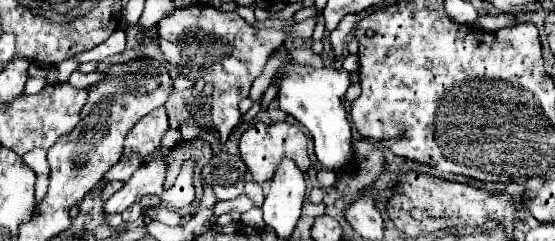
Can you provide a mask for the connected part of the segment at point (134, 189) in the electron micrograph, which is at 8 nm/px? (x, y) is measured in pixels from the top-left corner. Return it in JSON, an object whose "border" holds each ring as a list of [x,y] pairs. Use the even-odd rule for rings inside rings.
{"border":[[[155,155],[149,163],[141,165],[139,171],[133,173],[133,177],[125,183],[121,191],[111,195],[103,203],[103,215],[123,213],[129,205],[139,203],[141,197],[145,195],[161,195],[165,177],[167,177],[167,159],[165,155]]]}

